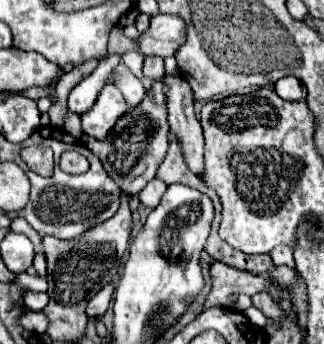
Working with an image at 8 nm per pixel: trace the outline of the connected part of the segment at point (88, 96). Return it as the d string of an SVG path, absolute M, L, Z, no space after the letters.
M110 56L108 60L100 62L98 68L88 76L84 78L78 86L72 88L70 96L68 96L68 110L74 112L74 114L84 114L92 108L92 104L96 102L100 90L104 88L104 80L106 76L120 64L120 56Z

